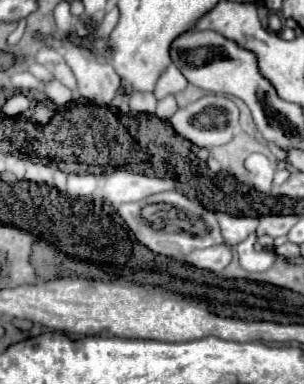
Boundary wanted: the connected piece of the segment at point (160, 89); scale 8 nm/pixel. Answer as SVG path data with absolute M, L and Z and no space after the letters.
M170 65L170 67L164 69L164 73L158 77L158 81L156 81L156 85L154 85L154 95L156 95L158 99L162 99L164 95L182 91L186 85L188 85L188 81L184 79L184 75L182 75L174 65Z

